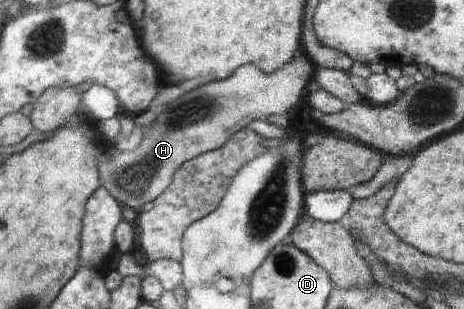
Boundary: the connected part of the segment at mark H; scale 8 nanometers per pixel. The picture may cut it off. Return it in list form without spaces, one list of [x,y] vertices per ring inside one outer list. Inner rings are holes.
[[[305,56],[291,60],[287,68],[279,68],[279,72],[271,74],[261,72],[255,64],[247,64],[227,80],[215,80],[181,96],[173,104],[166,104],[165,114],[161,116],[165,120],[156,120],[153,128],[142,134],[141,144],[135,146],[135,150],[123,152],[115,149],[115,156],[105,164],[99,164],[103,188],[115,192],[115,200],[119,200],[119,204],[139,214],[147,202],[153,202],[165,188],[169,188],[175,170],[179,170],[187,160],[221,148],[235,132],[240,132],[253,120],[291,114],[314,70],[315,66]]]

